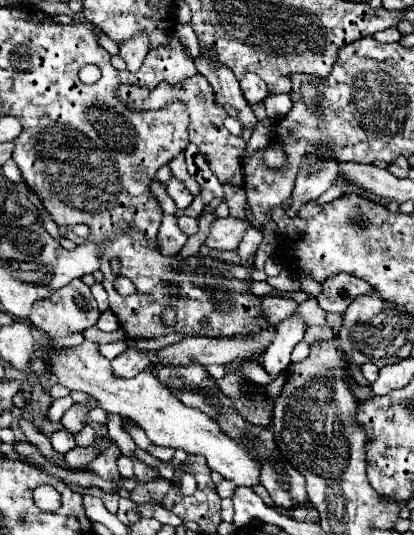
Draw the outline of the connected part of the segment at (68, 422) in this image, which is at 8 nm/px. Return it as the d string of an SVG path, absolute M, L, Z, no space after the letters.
M73 403L73 407L65 411L61 423L63 423L63 427L65 427L67 431L77 433L77 431L83 429L83 425L85 425L85 421L87 421L87 419L85 419L87 413L89 413L89 407L85 407L83 403Z

